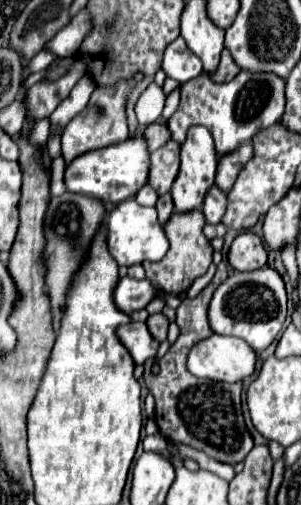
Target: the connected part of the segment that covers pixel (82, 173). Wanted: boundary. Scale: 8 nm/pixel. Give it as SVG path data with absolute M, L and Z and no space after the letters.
M134 134L126 138L124 142L110 144L106 148L86 152L78 158L74 158L66 166L66 188L70 192L88 194L94 198L100 198L106 204L120 204L132 196L136 196L138 188L142 188L148 182L150 172L150 152L146 138L142 134Z

